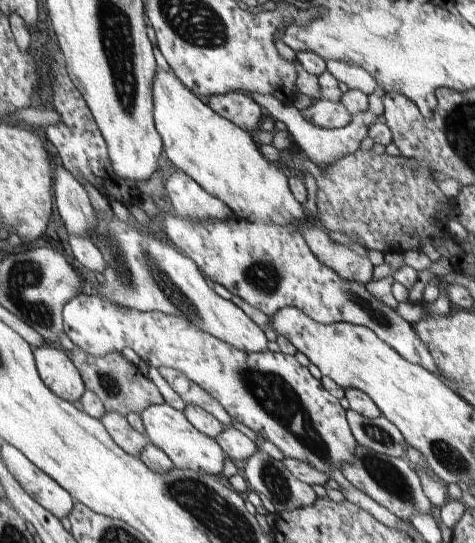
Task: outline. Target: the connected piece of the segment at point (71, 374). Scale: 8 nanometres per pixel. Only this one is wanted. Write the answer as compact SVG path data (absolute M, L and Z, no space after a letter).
M45 344L35 348L34 358L43 382L59 398L70 403L80 400L86 391L84 382L74 362L63 350L59 350L57 345Z

